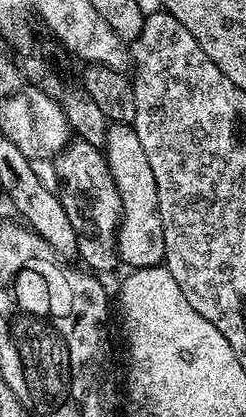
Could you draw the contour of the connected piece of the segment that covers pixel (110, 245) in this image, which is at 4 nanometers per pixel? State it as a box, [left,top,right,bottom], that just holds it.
[54,137,120,272]

